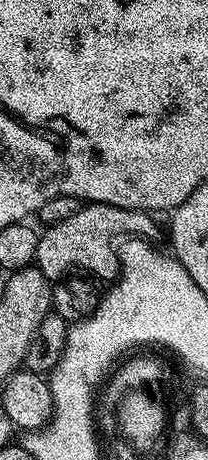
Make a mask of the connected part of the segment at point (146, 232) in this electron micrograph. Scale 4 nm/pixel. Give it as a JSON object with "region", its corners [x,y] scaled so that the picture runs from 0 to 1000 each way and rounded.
{"region":[[[413,441],[409,446],[380,448],[375,461],[346,472],[322,472],[313,480],[288,480],[288,489],[250,489],[245,493],[216,496],[183,513],[183,530],[173,533],[173,559],[163,561],[163,572],[178,578],[178,585],[192,593],[212,593],[212,602],[245,611],[293,611],[341,596],[337,589],[361,580],[361,591],[409,593],[418,600],[447,602],[457,609],[471,607],[529,607],[524,611],[563,609],[577,596],[577,554],[558,543],[558,528],[548,537],[548,517],[563,511],[587,511],[582,515],[726,515],[760,502],[760,493],[740,487],[745,470],[736,465],[692,461],[692,459],[625,459],[611,450],[543,450],[514,441]]]}

